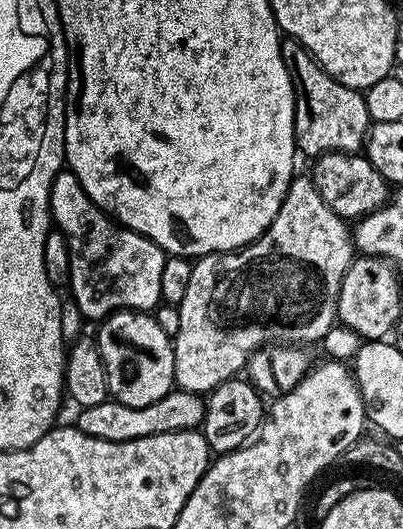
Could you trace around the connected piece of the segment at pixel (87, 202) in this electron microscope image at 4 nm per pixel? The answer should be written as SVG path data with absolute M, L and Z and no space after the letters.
M68 168L62 169L51 184L49 216L55 229L67 240L67 252L71 256L67 290L73 293L70 294L71 301L78 306L85 320L104 320L119 310L156 311L161 302L159 279L163 276L163 264L167 257L165 251L150 238L118 224L100 206L95 205L87 196L83 184L79 184L77 177Z

